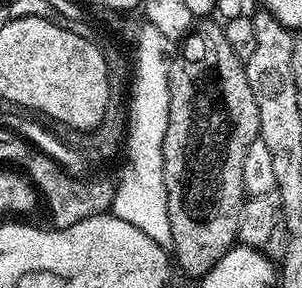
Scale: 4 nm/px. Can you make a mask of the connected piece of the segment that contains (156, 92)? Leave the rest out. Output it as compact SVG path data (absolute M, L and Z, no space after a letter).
M145 24L135 45L137 63L133 66L131 93L127 98L127 137L123 154L129 157L129 170L121 174L121 183L113 191L111 212L118 223L126 222L146 234L157 246L172 247L171 220L167 212L167 184L163 164L163 136L169 123L169 73L173 67L175 44L159 28Z

